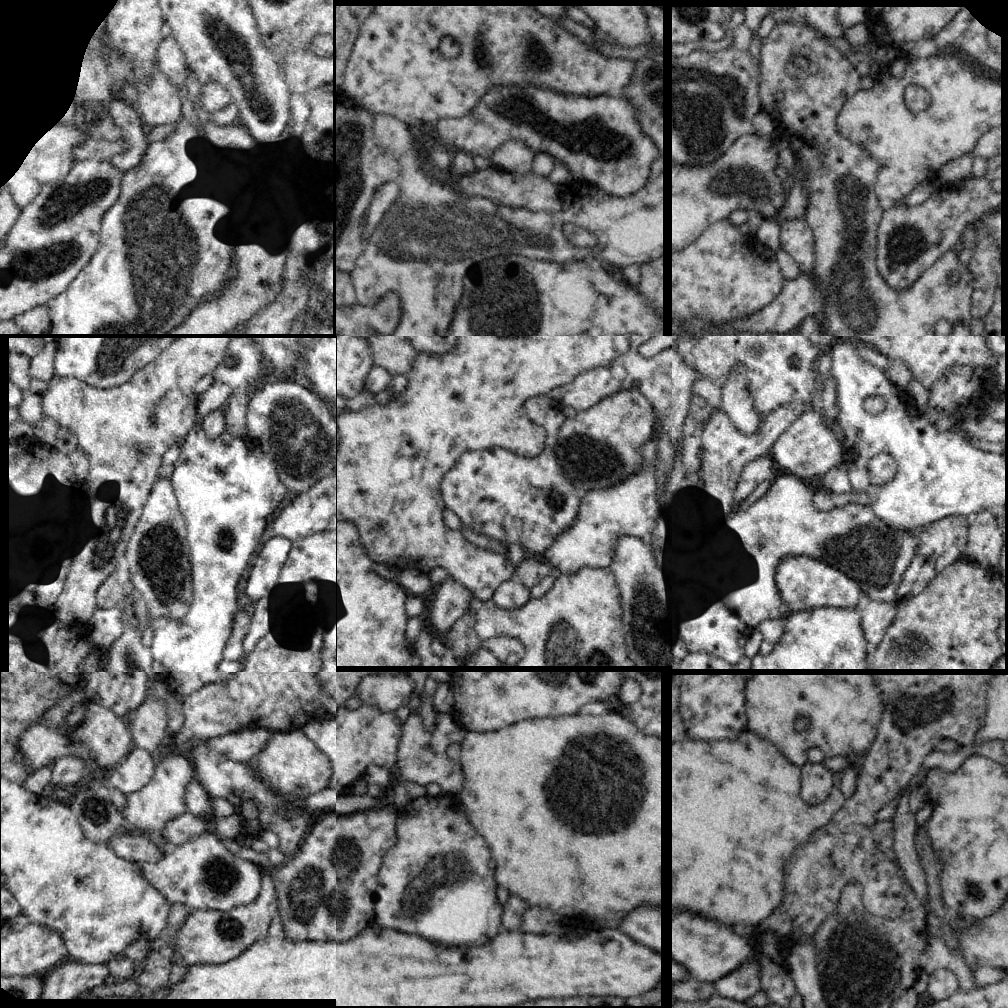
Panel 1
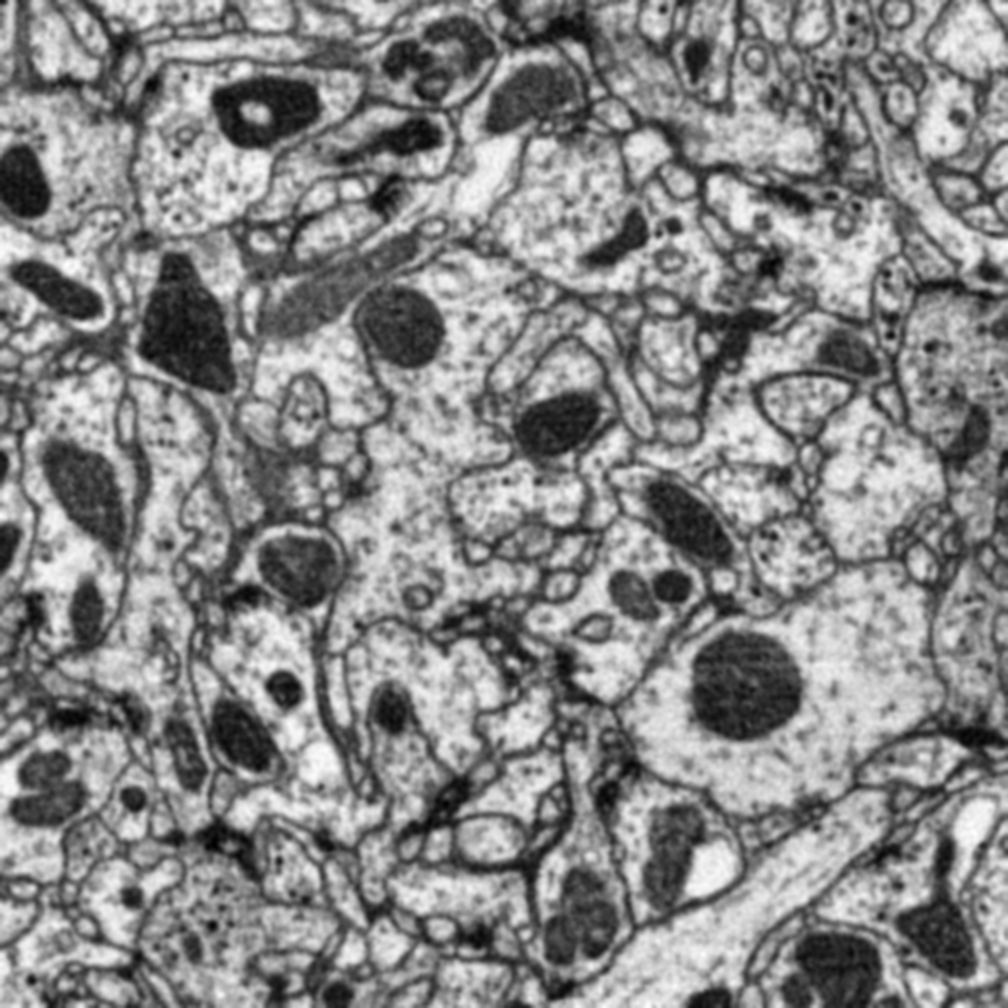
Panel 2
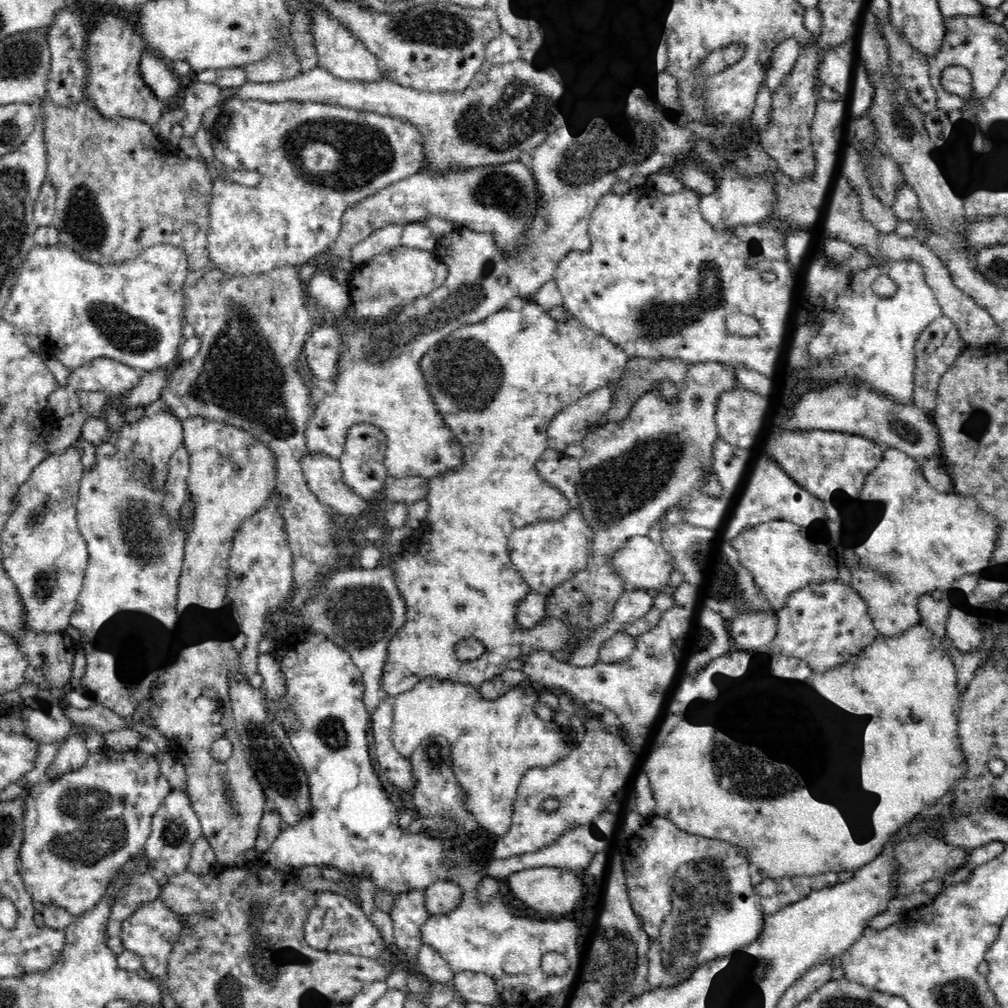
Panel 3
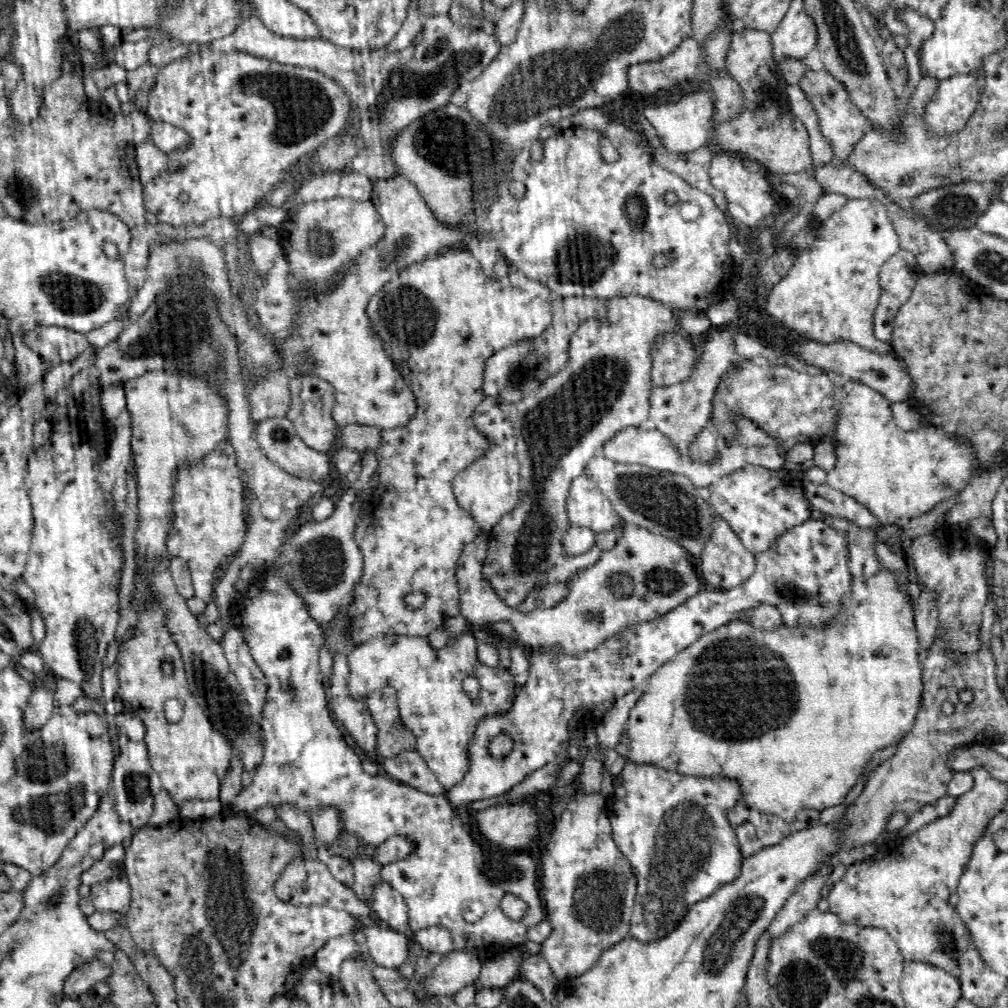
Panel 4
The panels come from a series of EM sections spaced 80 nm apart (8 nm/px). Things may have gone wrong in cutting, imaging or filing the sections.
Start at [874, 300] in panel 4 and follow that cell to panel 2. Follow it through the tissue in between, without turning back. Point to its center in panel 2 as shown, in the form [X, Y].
[804, 250]

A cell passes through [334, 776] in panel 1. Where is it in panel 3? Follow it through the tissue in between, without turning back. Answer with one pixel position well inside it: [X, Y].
[572, 851]

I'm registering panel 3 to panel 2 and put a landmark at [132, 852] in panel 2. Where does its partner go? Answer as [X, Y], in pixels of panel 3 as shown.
[170, 892]

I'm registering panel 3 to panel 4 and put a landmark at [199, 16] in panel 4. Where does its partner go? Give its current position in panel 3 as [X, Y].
[269, 58]

